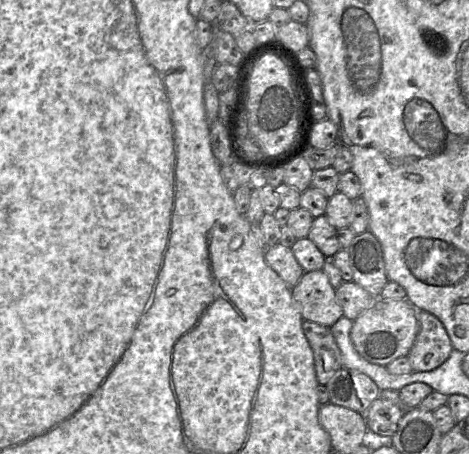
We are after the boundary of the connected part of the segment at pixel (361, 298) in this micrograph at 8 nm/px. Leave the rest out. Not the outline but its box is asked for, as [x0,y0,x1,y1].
[335,281,378,321]

